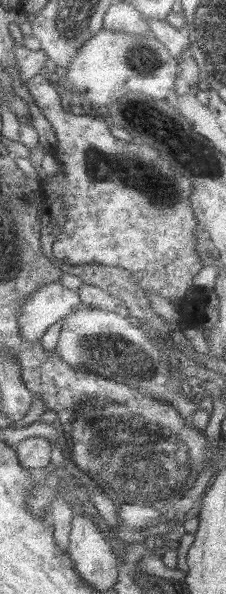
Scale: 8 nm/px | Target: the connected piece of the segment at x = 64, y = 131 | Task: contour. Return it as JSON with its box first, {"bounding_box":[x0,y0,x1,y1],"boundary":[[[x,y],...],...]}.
{"bounding_box":[27,73,209,328],"boundary":[[[41,73],[38,76],[31,78],[27,83],[27,87],[30,90],[30,94],[34,97],[35,103],[41,108],[42,113],[46,115],[46,118],[53,124],[55,131],[57,132],[58,139],[55,146],[52,148],[52,152],[57,160],[57,163],[59,164],[57,174],[61,174],[66,177],[66,180],[62,184],[57,184],[57,180],[55,180],[55,178],[46,176],[43,184],[45,197],[49,197],[53,193],[59,194],[64,199],[64,204],[66,205],[66,229],[54,241],[54,254],[56,257],[82,268],[91,265],[94,262],[103,265],[124,267],[132,272],[135,279],[139,281],[141,287],[143,287],[149,295],[153,292],[154,295],[159,295],[159,297],[167,299],[173,308],[181,314],[182,323],[185,323],[187,327],[195,326],[197,328],[203,328],[206,320],[205,309],[208,307],[209,295],[207,295],[207,291],[197,289],[195,285],[193,285],[193,277],[195,277],[195,275],[203,269],[204,263],[198,256],[198,251],[196,250],[198,242],[196,240],[196,231],[201,230],[201,227],[199,226],[193,204],[191,203],[191,180],[186,175],[183,175],[177,168],[171,167],[171,164],[166,159],[163,159],[163,156],[159,153],[159,151],[147,143],[135,144],[113,137],[111,134],[110,120],[108,120],[107,117],[101,117],[101,113],[91,113],[91,111],[94,111],[92,109],[82,115],[74,115],[71,112],[65,111],[65,109],[61,107],[61,97],[59,97],[59,93],[57,93],[55,84],[51,83],[47,79],[47,75],[45,73]]]}

